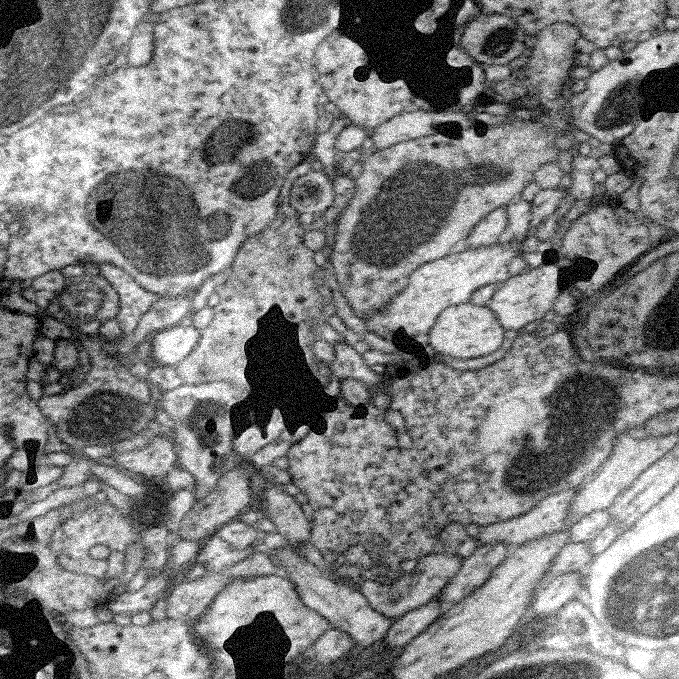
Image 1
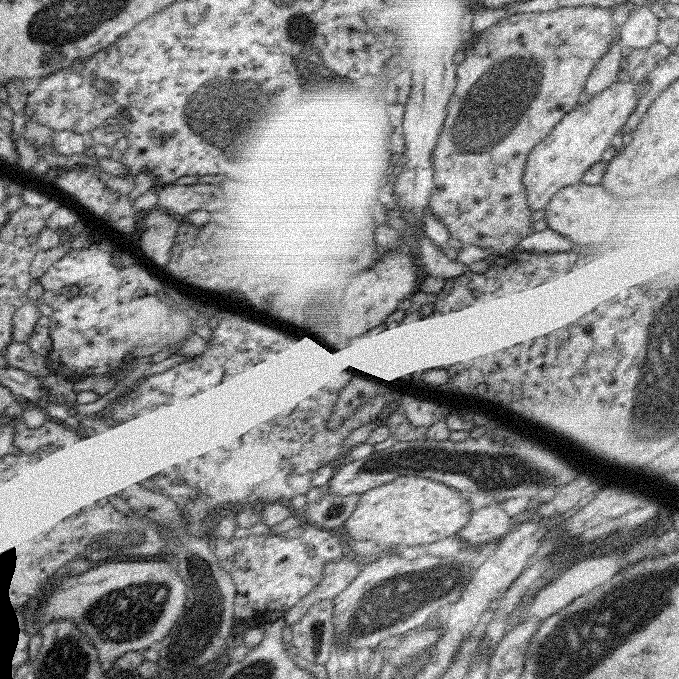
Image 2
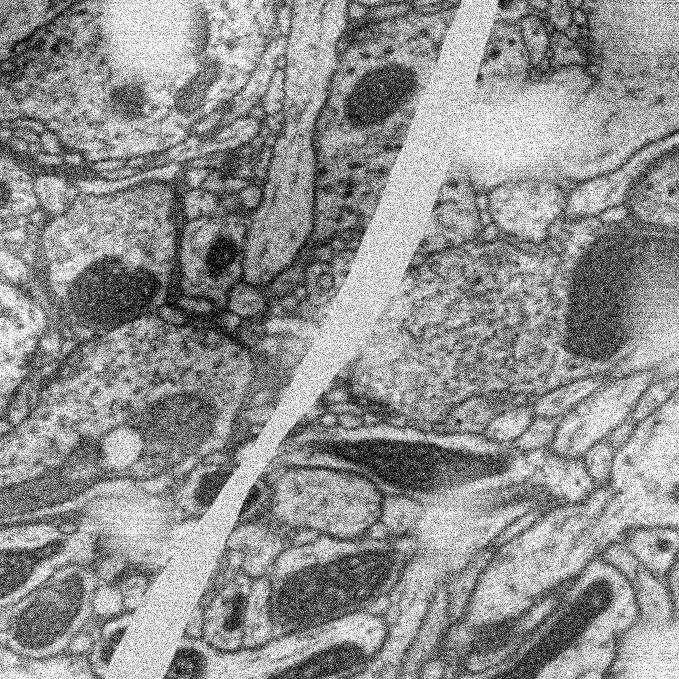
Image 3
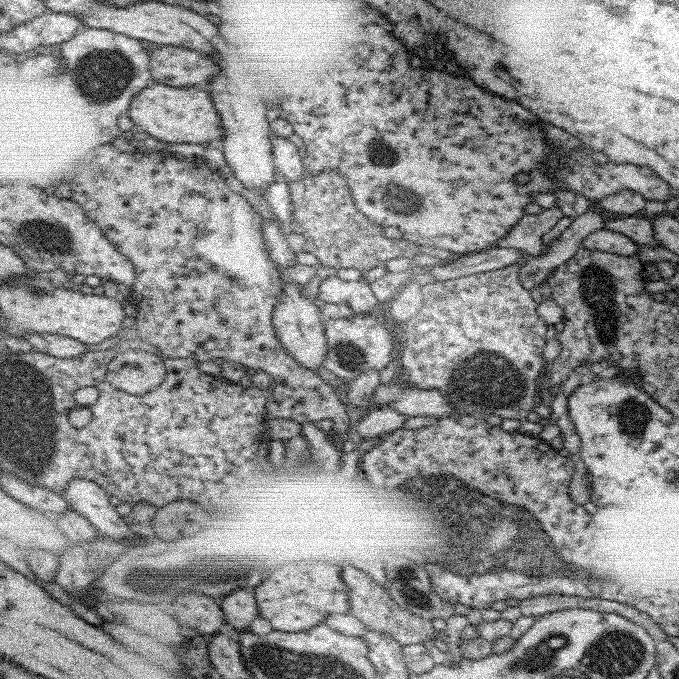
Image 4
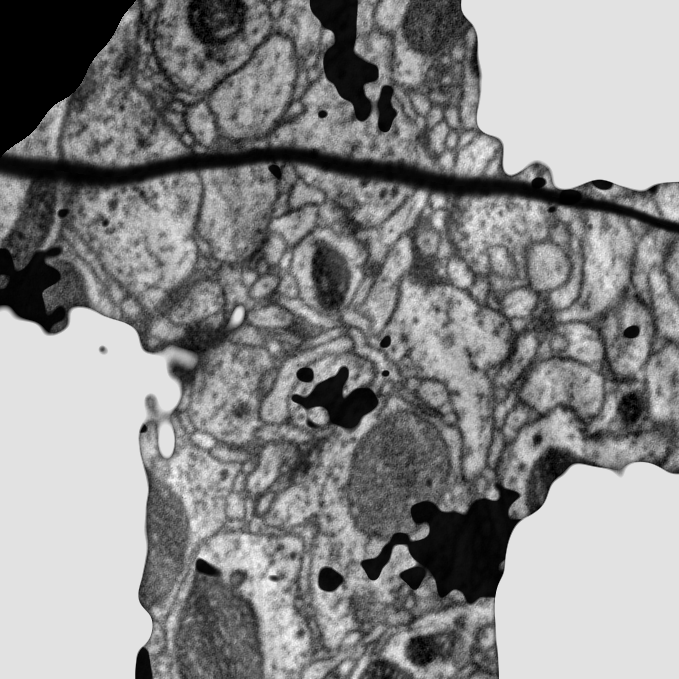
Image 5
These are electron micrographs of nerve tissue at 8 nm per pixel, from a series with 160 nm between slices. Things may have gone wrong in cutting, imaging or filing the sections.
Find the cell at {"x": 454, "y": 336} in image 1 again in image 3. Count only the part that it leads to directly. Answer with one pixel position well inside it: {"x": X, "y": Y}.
{"x": 525, "y": 211}

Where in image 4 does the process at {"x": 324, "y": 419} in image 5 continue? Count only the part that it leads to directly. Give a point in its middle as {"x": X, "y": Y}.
{"x": 378, "y": 421}

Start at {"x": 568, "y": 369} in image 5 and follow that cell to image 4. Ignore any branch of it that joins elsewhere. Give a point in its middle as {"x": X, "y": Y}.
{"x": 295, "y": 598}

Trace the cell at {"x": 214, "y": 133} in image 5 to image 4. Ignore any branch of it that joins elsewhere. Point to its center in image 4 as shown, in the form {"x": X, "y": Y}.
{"x": 286, "y": 163}

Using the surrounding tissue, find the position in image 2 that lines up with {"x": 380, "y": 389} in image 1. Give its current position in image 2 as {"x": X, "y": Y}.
{"x": 477, "y": 292}

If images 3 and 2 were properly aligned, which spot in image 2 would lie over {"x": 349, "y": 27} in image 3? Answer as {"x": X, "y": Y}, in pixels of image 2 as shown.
{"x": 464, "y": 42}

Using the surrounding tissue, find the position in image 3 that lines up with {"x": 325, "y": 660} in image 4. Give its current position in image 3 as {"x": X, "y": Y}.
{"x": 331, "y": 562}

